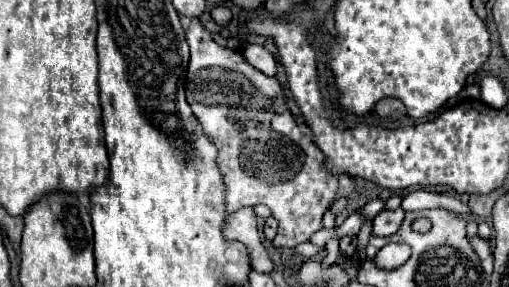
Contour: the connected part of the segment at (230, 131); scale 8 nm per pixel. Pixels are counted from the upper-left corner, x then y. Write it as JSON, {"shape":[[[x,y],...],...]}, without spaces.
{"shape":[[[193,20],[189,26],[187,44],[191,48],[191,62],[187,68],[185,84],[187,102],[195,118],[201,122],[205,134],[209,134],[219,148],[217,160],[225,176],[227,212],[237,212],[245,206],[265,204],[279,220],[279,232],[273,238],[275,248],[295,248],[303,242],[309,242],[311,234],[323,228],[323,214],[337,196],[337,180],[329,180],[329,176],[321,172],[321,164],[325,158],[323,152],[295,124],[289,108],[285,106],[283,88],[275,76],[265,76],[263,72],[255,70],[241,58],[237,50],[219,46],[213,36],[199,24],[199,20]]]}

